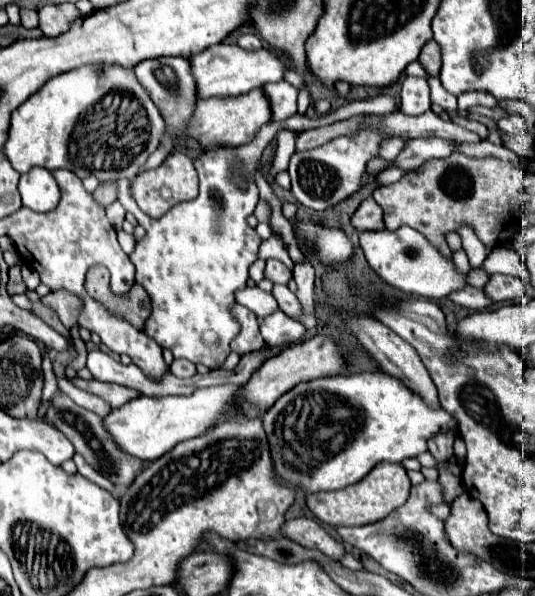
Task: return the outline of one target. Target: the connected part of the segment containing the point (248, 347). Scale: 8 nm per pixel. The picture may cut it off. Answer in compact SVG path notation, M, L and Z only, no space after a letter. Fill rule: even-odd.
M242 305L232 307L232 317L240 323L240 333L232 339L230 349L238 355L260 351L264 347L264 343L262 343L260 331L258 331L258 317L252 311L244 309Z

